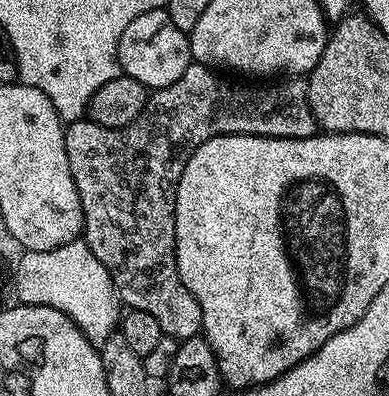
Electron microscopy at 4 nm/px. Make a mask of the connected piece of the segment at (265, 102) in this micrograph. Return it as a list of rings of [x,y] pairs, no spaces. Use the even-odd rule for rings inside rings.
[[[192,62],[186,67],[184,74],[176,78],[176,82],[153,89],[147,95],[144,110],[128,126],[105,128],[94,124],[89,118],[83,118],[67,123],[60,140],[61,151],[66,154],[68,170],[72,174],[82,203],[82,236],[92,254],[104,266],[104,270],[108,270],[119,301],[127,309],[135,308],[144,310],[144,314],[152,314],[152,318],[160,322],[162,335],[173,336],[179,342],[190,340],[202,331],[200,306],[180,278],[174,249],[174,199],[178,179],[188,158],[194,153],[194,149],[217,136],[308,138],[316,132],[305,79],[246,82],[250,84],[237,84],[234,80],[237,79],[227,78],[204,64]]]

